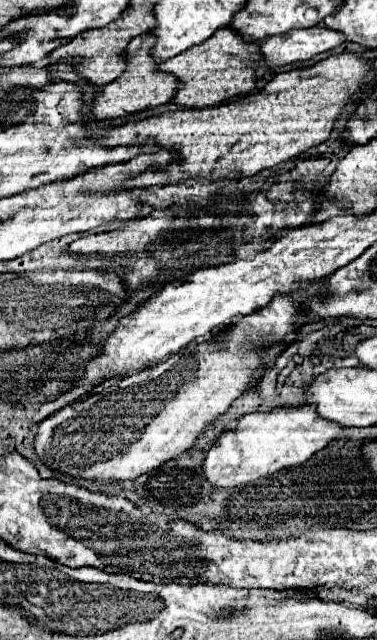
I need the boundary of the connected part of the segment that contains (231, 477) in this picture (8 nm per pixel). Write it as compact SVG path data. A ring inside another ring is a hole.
M314 406L274 408L266 414L246 414L240 418L240 428L226 430L202 460L202 474L214 488L234 488L274 474L282 468L306 462L314 452L322 450L338 436L340 426L316 414Z

